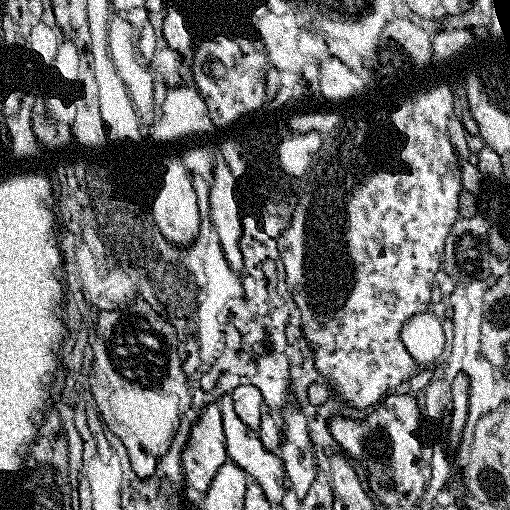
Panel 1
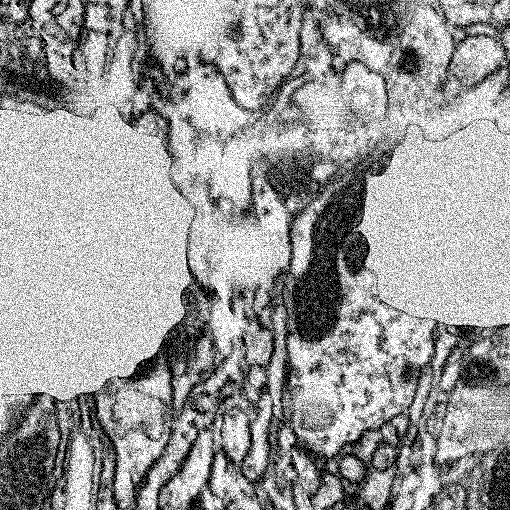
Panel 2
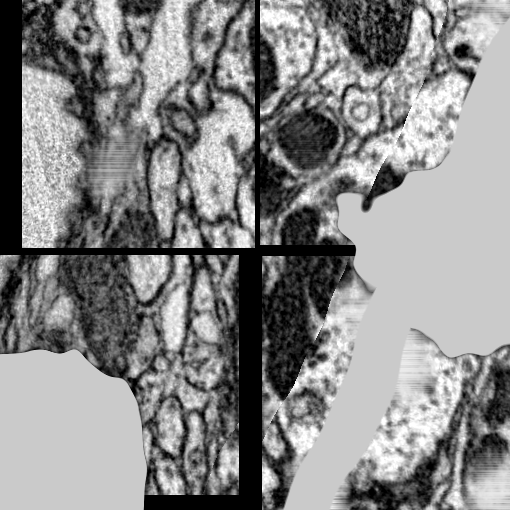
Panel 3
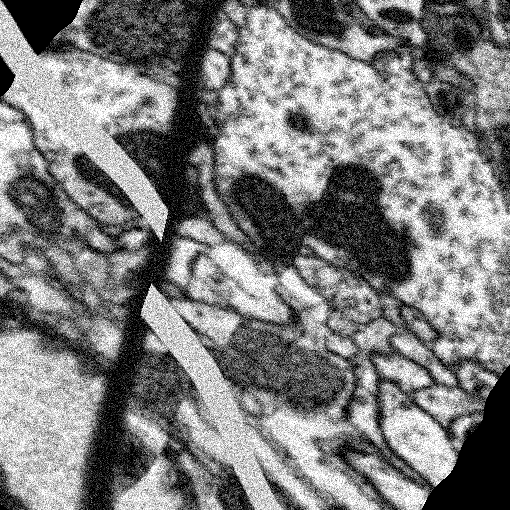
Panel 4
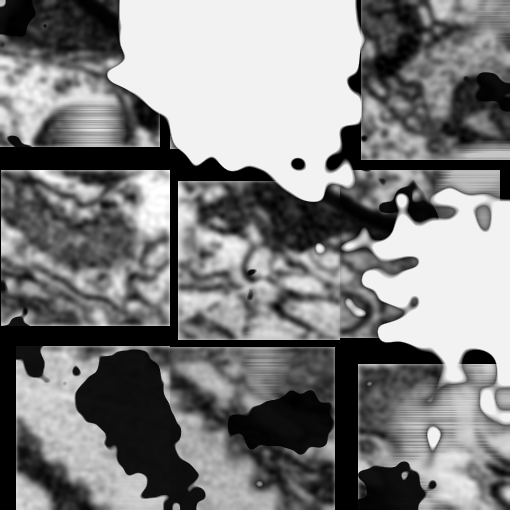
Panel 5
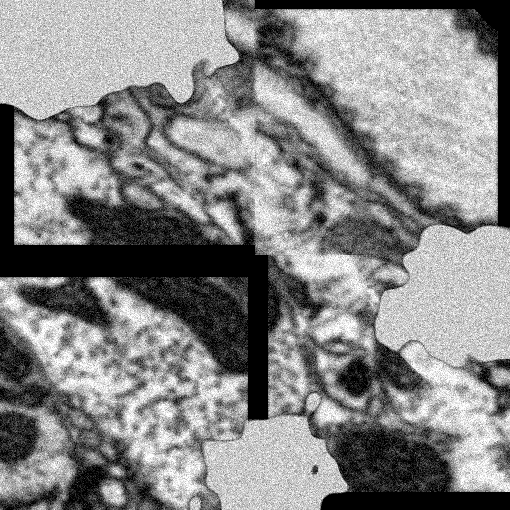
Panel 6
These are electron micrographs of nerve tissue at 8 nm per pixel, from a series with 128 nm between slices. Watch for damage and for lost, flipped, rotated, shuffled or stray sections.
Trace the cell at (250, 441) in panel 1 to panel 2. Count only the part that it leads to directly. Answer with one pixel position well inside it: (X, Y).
(226, 481)

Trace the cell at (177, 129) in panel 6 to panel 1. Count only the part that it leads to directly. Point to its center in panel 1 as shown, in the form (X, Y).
(174, 201)

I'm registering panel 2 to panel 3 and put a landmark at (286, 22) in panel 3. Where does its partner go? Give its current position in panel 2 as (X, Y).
(281, 11)

